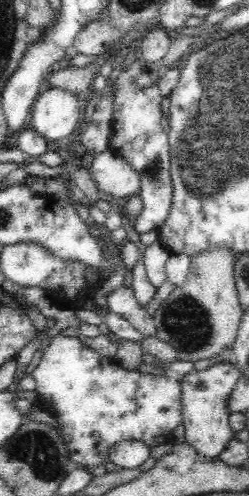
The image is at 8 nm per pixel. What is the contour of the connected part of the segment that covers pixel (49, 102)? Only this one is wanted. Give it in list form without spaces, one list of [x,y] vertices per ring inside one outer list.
[[[45,88],[31,106],[32,129],[48,142],[68,136],[82,122],[83,97],[66,89]]]

